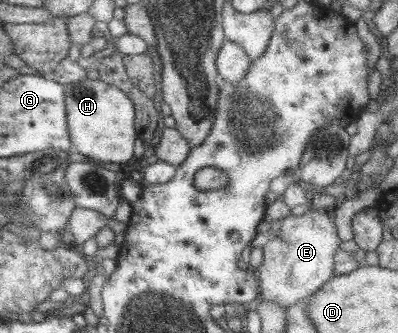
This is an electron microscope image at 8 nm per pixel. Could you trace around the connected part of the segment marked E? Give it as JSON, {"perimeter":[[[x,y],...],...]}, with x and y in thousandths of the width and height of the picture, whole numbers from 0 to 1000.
{"perimeter":[[[781,628],[754,649],[729,643],[704,661],[706,688],[661,742],[663,778],[641,808],[653,889],[648,904],[688,907],[726,925],[779,898],[822,844],[839,832],[842,766],[854,748],[834,631]]]}

